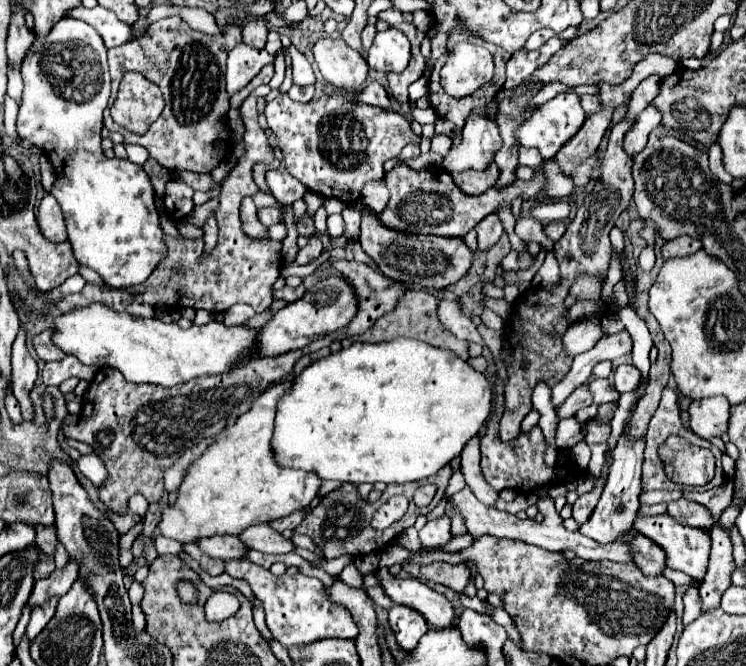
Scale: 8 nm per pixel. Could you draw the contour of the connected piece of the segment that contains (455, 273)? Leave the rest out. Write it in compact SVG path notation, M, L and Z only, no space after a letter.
M368 205L362 209L360 245L386 277L406 285L416 285L420 289L444 289L464 277L472 263L472 251L464 245L462 239L436 235L400 235L400 231L384 227Z

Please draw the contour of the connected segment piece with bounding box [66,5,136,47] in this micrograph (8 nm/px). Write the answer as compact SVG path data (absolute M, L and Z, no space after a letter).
M96 5L94 9L76 7L66 17L82 19L88 25L92 25L98 31L98 35L104 39L104 45L106 47L116 47L116 45L128 43L130 41L130 35L136 33L134 27L128 27L126 23L120 23L118 17L112 11L108 11L108 9L100 7L100 5Z

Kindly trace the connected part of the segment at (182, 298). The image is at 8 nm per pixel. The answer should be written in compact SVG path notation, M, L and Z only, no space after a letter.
M260 85L256 87L246 101L240 107L240 115L246 125L244 133L244 143L246 143L246 155L238 161L238 165L230 171L230 177L224 181L222 191L220 191L220 205L216 209L218 215L218 243L210 251L208 257L204 257L204 241L202 239L176 239L176 237L164 237L164 243L168 245L168 255L164 257L164 263L152 271L152 275L140 283L140 287L98 287L92 283L86 283L86 287L80 293L72 293L62 297L54 307L62 313L72 311L74 307L86 307L90 303L104 303L116 311L128 311L134 315L142 315L142 305L150 307L150 313L158 315L162 311L172 311L172 309L204 309L204 311L218 311L220 313L230 309L236 303L248 303L254 307L256 313L262 313L270 307L272 303L272 285L280 277L278 273L278 261L282 265L282 243L278 241L264 241L264 243L254 243L248 239L242 229L240 229L240 201L246 195L254 195L258 187L252 181L252 165L256 161L260 163L272 163L274 153L268 143L268 137L264 135L264 129L258 123L258 111L256 103L260 97L268 95L270 87Z

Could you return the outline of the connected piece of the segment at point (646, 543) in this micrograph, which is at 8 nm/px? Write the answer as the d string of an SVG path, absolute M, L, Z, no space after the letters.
M636 535L636 539L632 539L632 551L636 551L634 563L644 571L644 575L662 575L662 569L666 567L666 555L656 543L644 535Z

